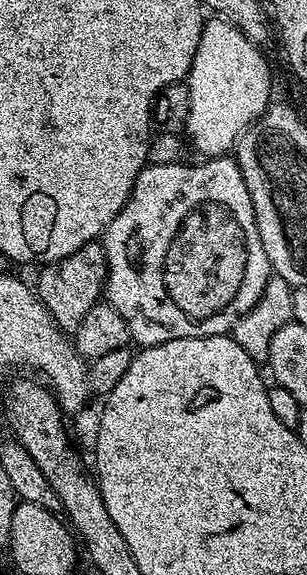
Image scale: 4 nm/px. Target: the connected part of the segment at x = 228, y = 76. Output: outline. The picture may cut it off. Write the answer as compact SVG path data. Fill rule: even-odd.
M210 18L203 23L200 46L196 46L196 58L192 58L190 73L184 81L188 86L188 116L184 136L188 144L190 139L199 157L227 155L235 147L238 137L270 107L270 64L262 57L262 51L259 45L252 43L236 25L229 24L227 20Z

